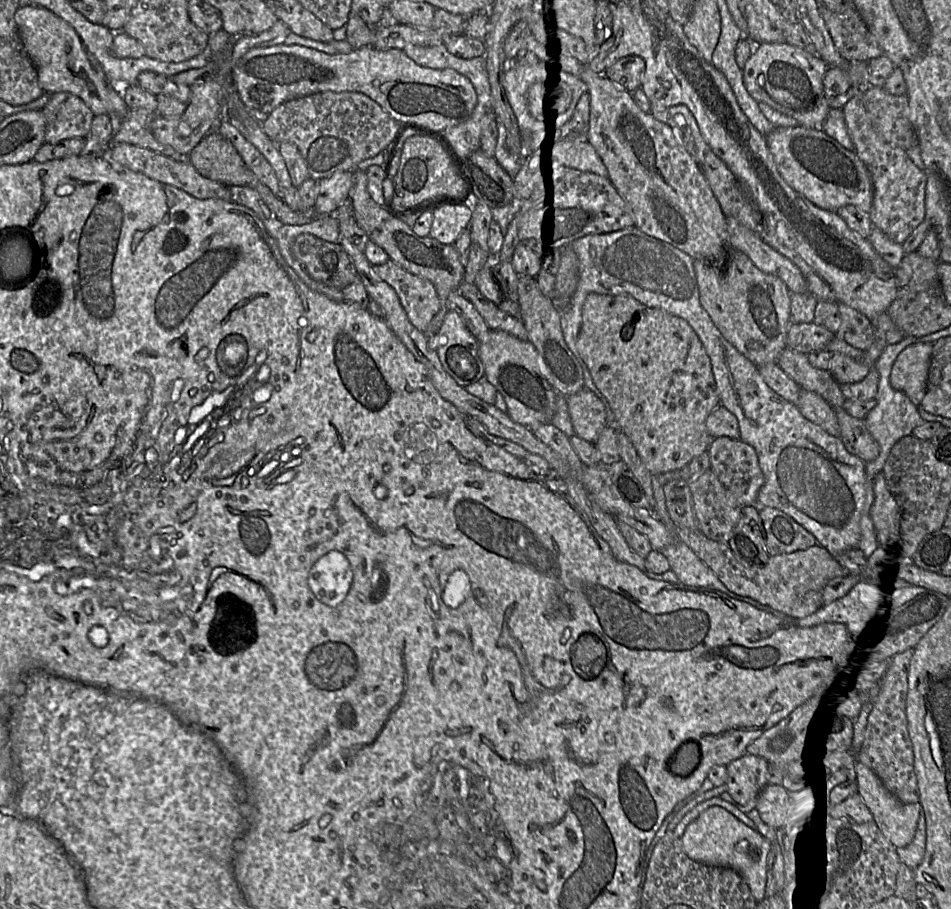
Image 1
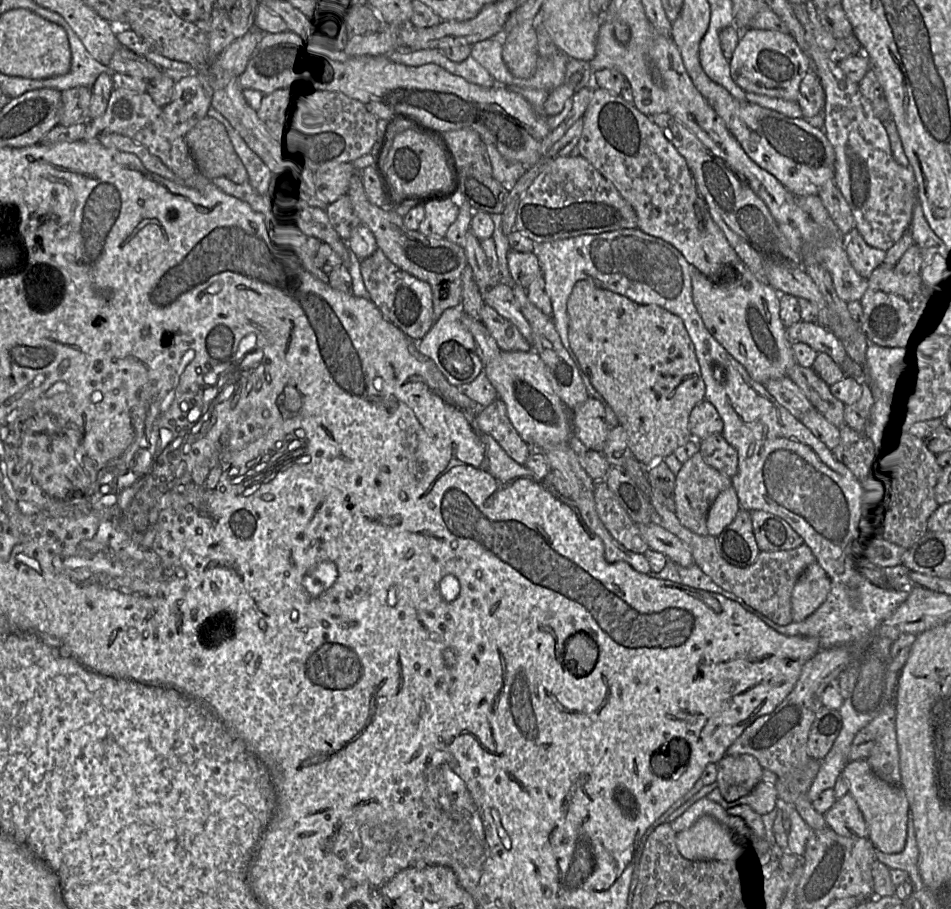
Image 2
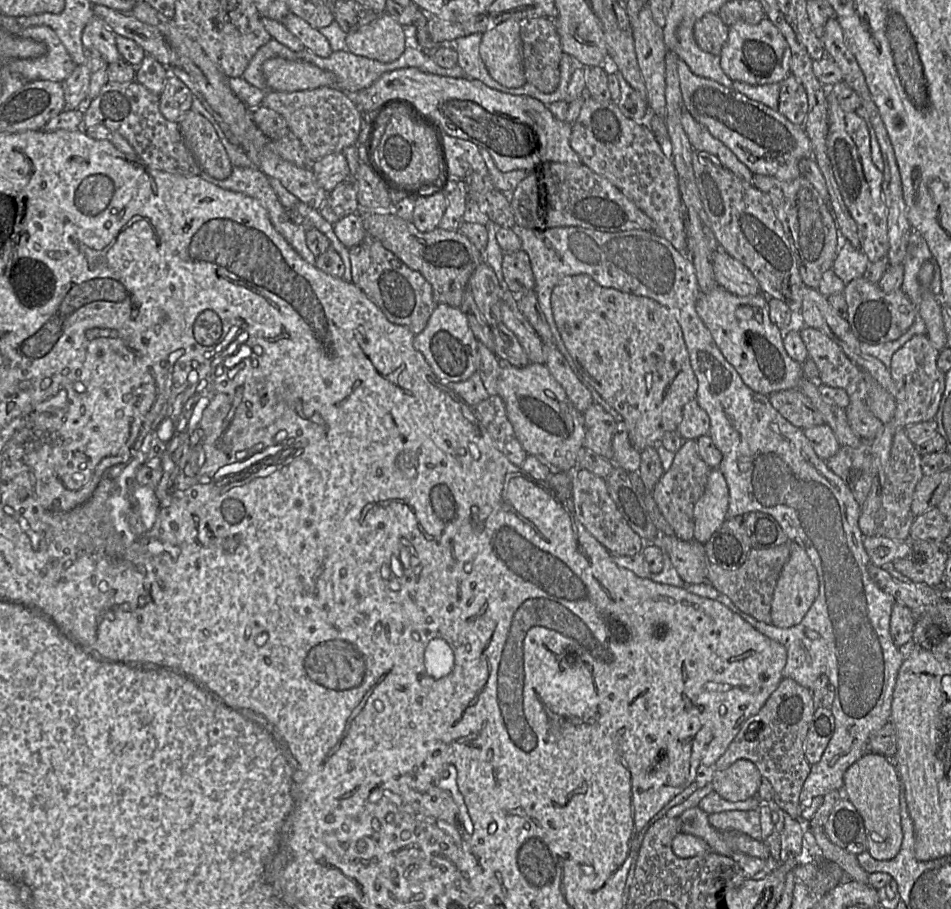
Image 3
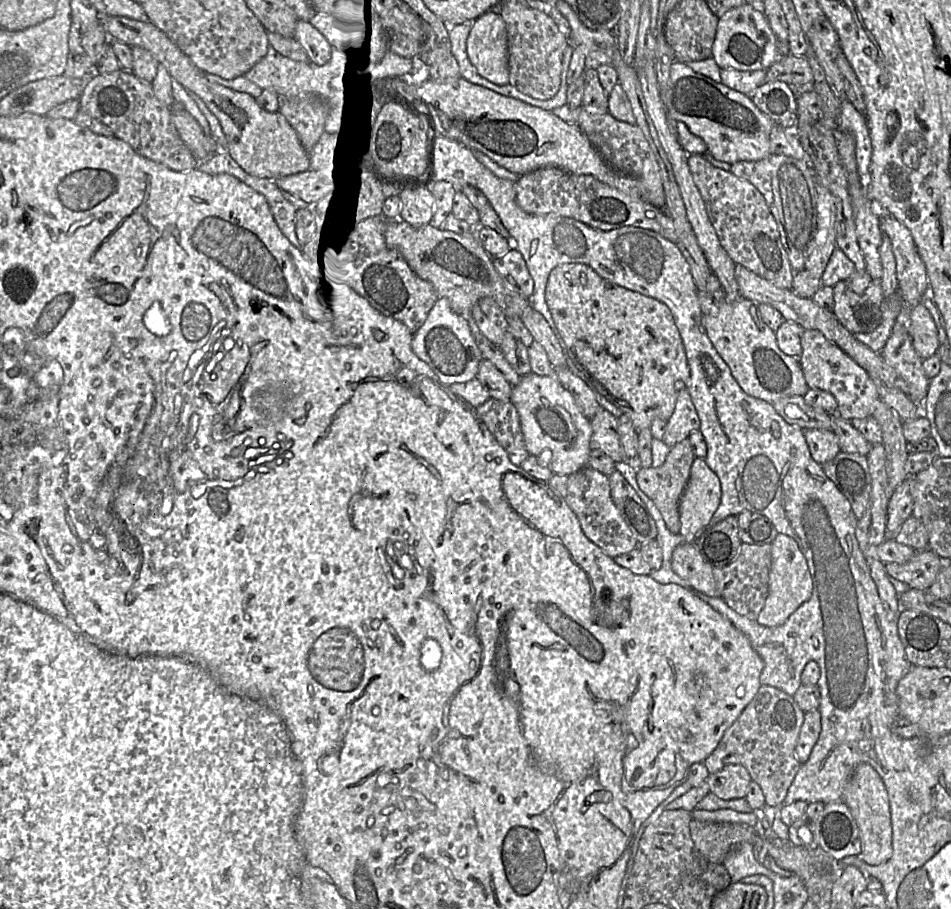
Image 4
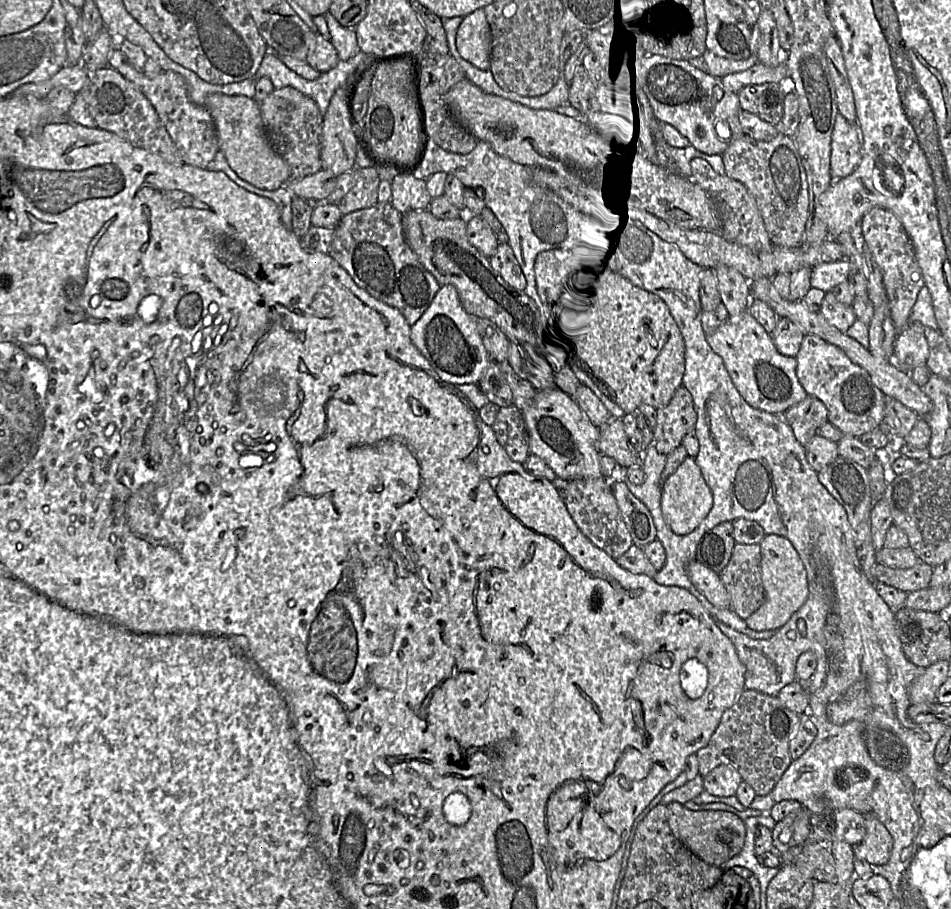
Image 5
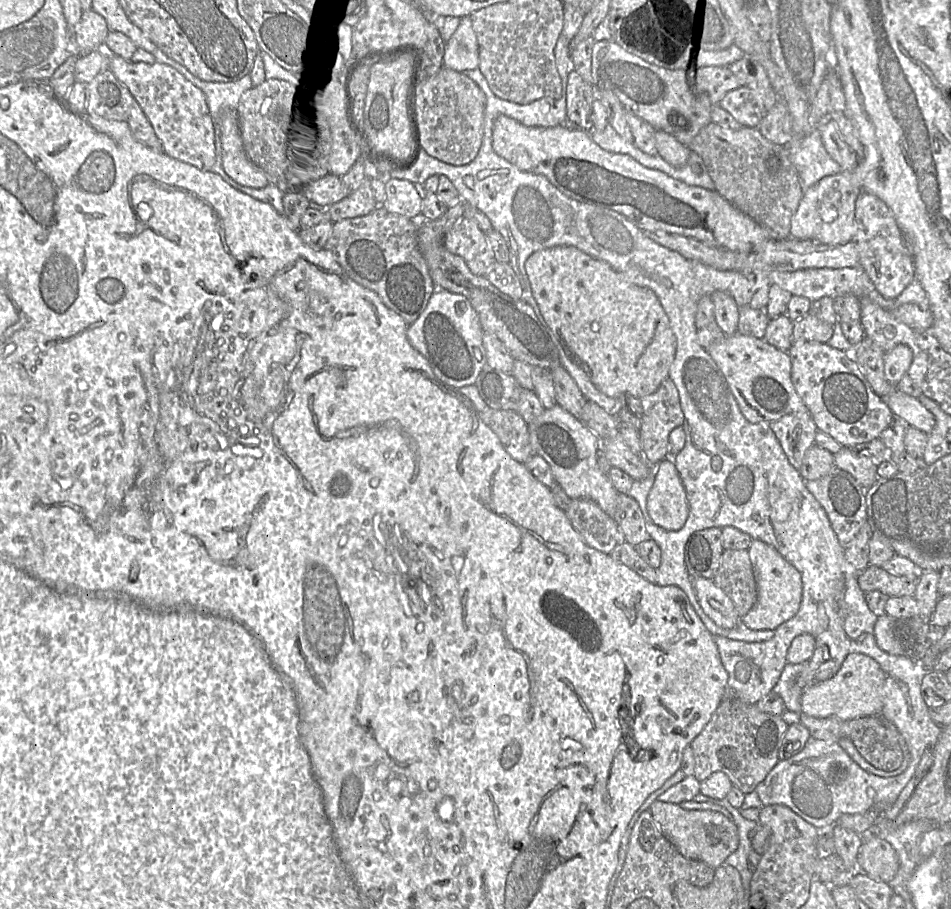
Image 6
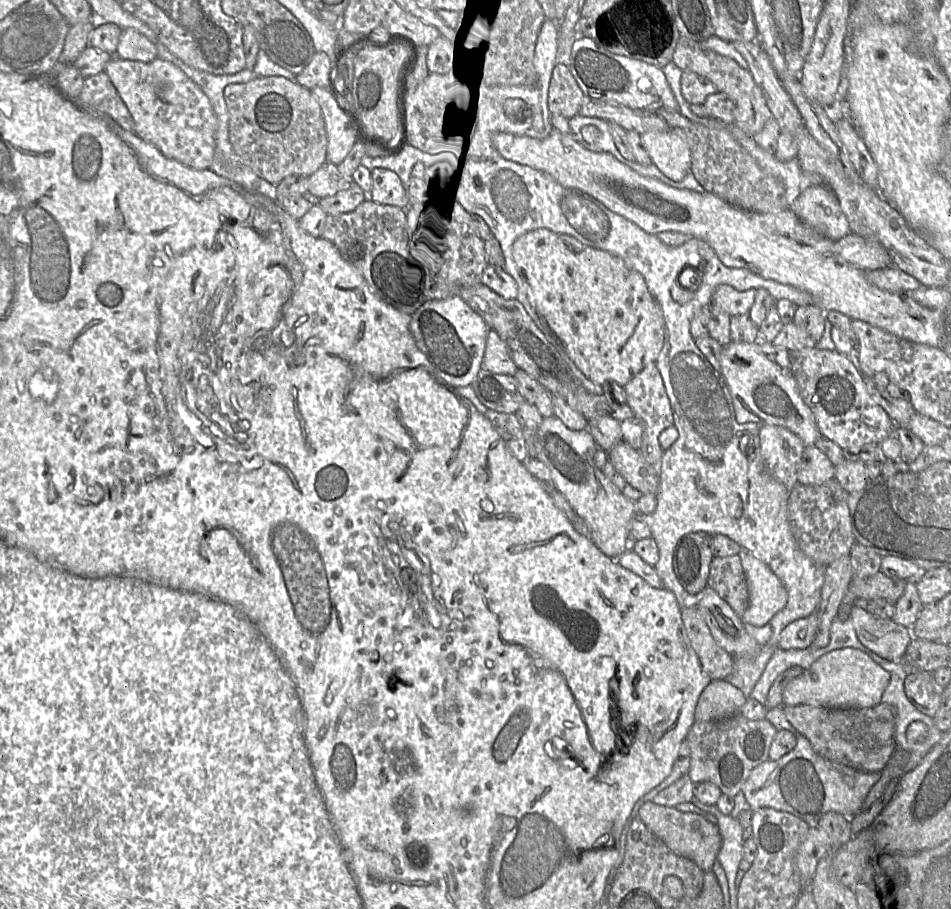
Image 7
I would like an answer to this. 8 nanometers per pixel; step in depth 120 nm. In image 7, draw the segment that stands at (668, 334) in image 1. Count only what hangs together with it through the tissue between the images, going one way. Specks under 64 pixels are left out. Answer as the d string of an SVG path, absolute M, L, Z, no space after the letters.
M546 228L535 229L518 237L512 245L512 255L519 273L526 283L527 298L542 325L542 332L556 350L563 350L568 355L586 378L600 386L607 381L614 381L623 387L645 366L655 363L664 345L665 327L663 316L642 275L628 269L621 258L607 251L586 246L572 236L555 233Z

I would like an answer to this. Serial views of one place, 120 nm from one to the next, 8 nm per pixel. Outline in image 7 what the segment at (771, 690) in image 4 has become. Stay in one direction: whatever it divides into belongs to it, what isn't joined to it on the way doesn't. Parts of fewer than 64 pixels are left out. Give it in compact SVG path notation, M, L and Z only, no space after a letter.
M741 713L720 720L695 722L684 740L691 753L690 768L686 775L694 784L712 782L720 788L723 795L733 798L742 792L743 785L751 771L769 760L770 747L777 732L778 730L766 719L750 720Z

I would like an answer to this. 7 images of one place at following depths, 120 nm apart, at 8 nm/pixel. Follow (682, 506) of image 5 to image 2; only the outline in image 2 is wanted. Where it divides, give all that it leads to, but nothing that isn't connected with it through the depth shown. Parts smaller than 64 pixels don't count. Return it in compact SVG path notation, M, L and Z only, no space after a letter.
M733 487L723 490L708 511L708 535L717 537L734 520L739 510L739 500Z

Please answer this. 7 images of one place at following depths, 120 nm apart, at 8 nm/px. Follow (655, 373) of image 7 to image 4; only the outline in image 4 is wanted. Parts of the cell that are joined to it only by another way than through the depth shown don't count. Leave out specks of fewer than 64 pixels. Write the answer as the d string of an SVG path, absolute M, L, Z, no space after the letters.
M681 389L676 398L675 409L671 417L666 421L663 442L668 447L673 447L689 435L699 430L700 419L686 389Z

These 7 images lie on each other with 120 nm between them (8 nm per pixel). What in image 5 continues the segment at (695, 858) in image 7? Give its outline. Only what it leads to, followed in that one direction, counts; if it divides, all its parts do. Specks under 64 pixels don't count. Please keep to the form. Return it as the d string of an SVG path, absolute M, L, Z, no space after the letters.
M677 802L668 804L666 808L668 824L674 836L704 863L721 867L742 851L746 830L744 822L736 814L709 810L693 812Z

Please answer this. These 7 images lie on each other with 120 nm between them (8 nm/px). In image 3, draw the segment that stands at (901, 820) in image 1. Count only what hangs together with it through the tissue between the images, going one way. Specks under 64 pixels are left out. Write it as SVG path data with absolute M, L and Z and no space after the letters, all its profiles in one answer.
M867 753L844 774L843 794L858 810L864 821L867 851L876 860L893 859L900 851L903 831L900 815L901 780L892 759Z

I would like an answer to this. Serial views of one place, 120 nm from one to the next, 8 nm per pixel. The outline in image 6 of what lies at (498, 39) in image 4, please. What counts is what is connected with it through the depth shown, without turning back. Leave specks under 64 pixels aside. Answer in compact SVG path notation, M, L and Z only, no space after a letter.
M470 16L461 18L456 31L445 43L443 66L461 72L479 67L479 46Z

